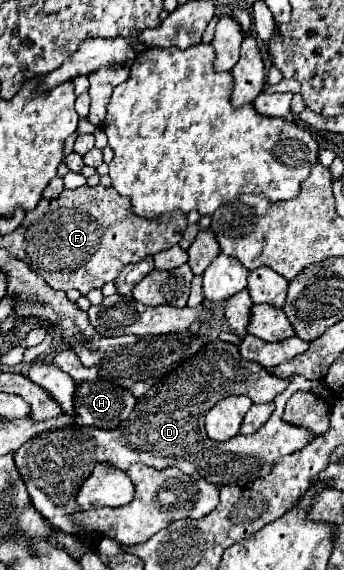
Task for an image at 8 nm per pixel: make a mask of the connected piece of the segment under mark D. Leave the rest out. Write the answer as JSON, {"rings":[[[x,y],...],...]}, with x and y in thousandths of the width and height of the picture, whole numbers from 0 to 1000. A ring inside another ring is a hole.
{"rings":[[[608,598],[515,651],[451,672],[451,679],[404,696],[387,725],[352,749],[305,756],[247,746],[201,746],[102,763],[96,816],[55,816],[55,830],[78,851],[96,889],[154,925],[212,939],[235,935],[241,928],[218,925],[195,904],[230,896],[218,886],[218,865],[230,861],[241,840],[265,833],[270,816],[288,809],[334,812],[358,826],[369,826],[387,812],[422,812],[456,823],[520,819],[544,833],[590,833],[590,840],[619,851],[730,847],[759,833],[776,833],[799,809],[869,791],[913,770],[910,760],[890,751],[852,749],[820,737],[828,707],[863,682],[927,693],[951,682],[951,672],[869,658],[794,658],[770,644],[753,644],[753,637],[712,633],[695,623],[689,605],[654,598]],[[672,693],[718,693],[735,707],[799,700],[799,719],[785,737],[744,760],[692,761],[660,777],[625,777],[619,770],[602,770],[596,728],[631,704]]]}

